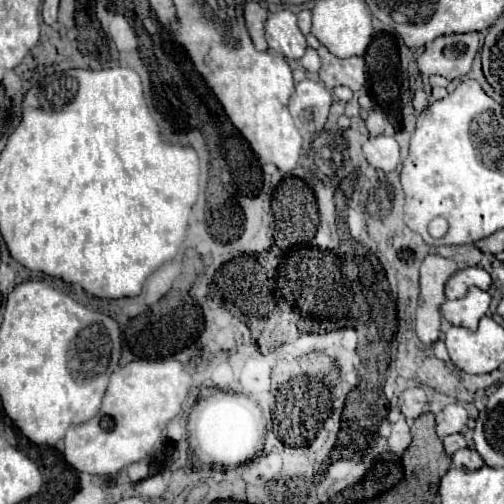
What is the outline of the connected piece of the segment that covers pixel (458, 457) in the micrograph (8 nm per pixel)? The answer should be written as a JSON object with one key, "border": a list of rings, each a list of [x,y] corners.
{"border":[[[468,447],[456,451],[452,455],[452,463],[454,463],[454,467],[464,469],[464,471],[476,471],[476,469],[480,469],[484,465],[484,461],[478,455],[478,451],[476,449],[468,449]]]}

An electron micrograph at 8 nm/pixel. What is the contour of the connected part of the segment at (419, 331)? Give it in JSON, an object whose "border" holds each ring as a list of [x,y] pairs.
{"border":[[[428,255],[420,267],[420,299],[416,309],[416,335],[424,345],[432,345],[440,339],[438,313],[444,297],[446,281],[456,273],[456,263],[440,255]]]}

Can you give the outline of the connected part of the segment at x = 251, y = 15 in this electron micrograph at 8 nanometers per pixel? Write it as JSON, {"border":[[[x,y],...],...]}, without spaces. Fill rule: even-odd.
{"border":[[[246,3],[244,5],[244,21],[246,29],[252,37],[252,43],[258,51],[266,51],[266,39],[264,39],[264,21],[268,17],[268,9],[260,7],[258,3]]]}

